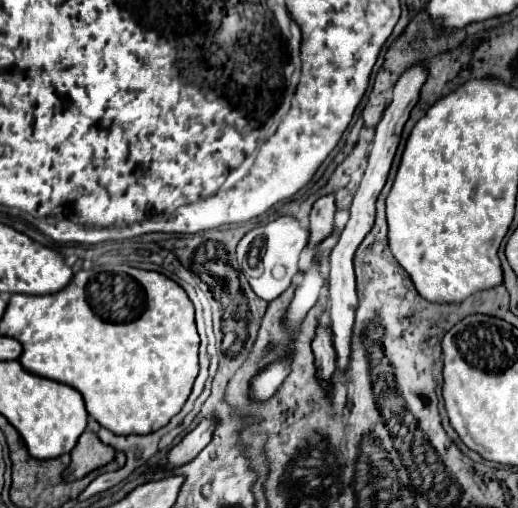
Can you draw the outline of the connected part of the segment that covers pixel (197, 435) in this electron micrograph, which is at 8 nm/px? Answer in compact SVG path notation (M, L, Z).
M213 415L203 419L189 435L185 435L185 439L179 445L175 445L171 449L167 465L177 467L177 465L183 465L183 463L191 461L205 445L209 445L209 441L213 439L215 427L217 427L217 419Z

